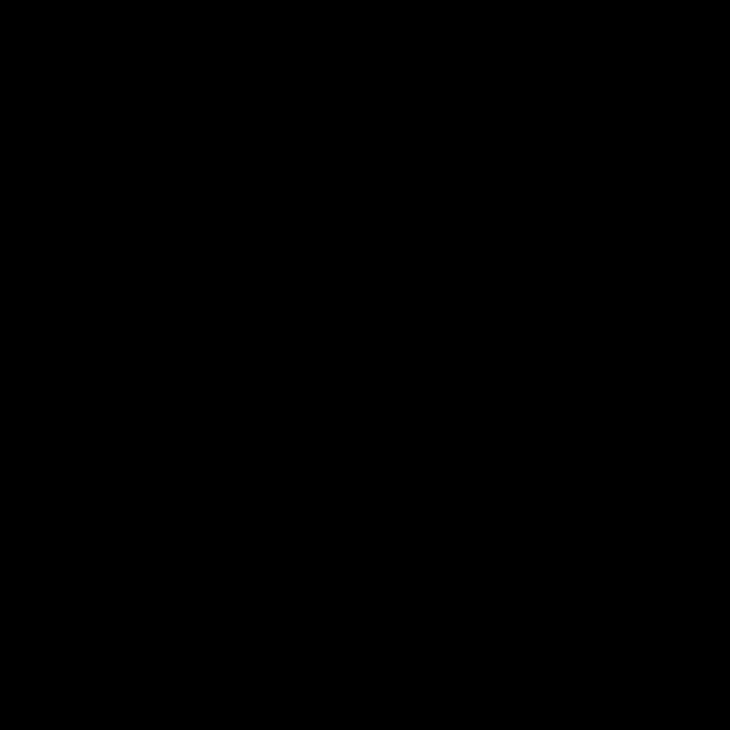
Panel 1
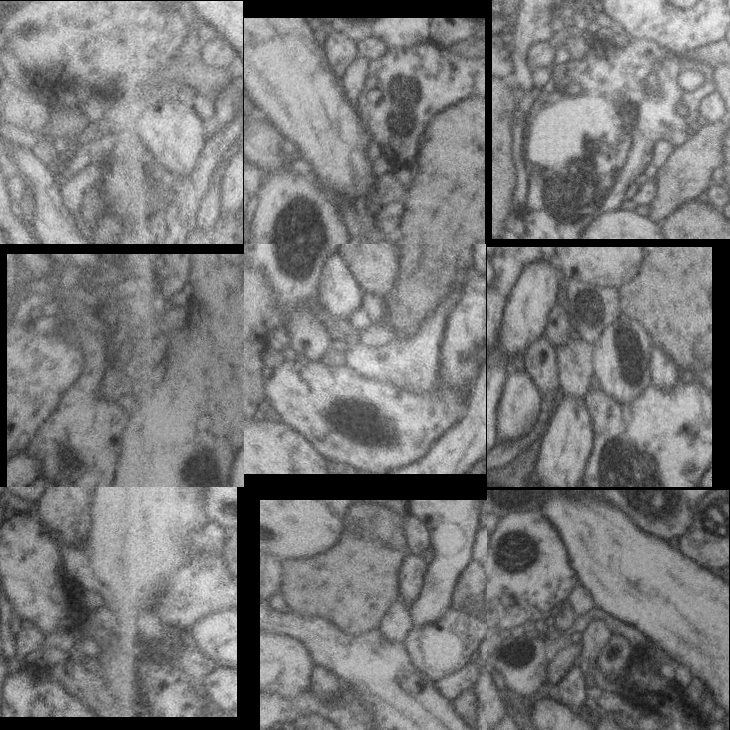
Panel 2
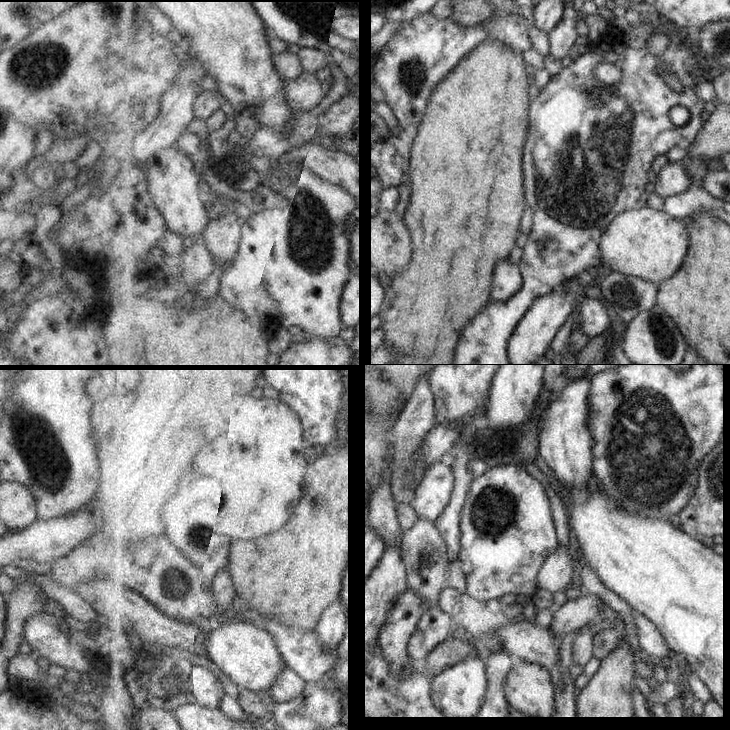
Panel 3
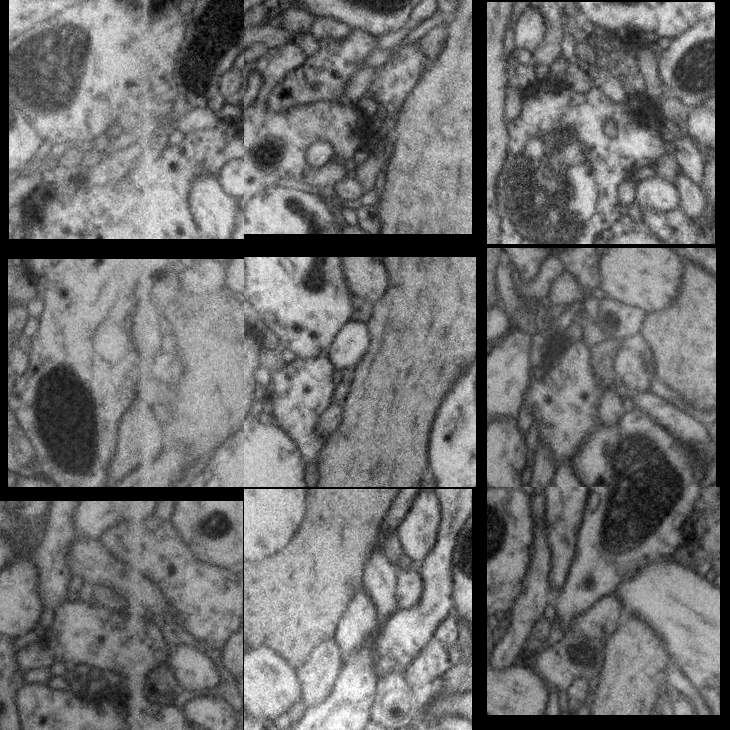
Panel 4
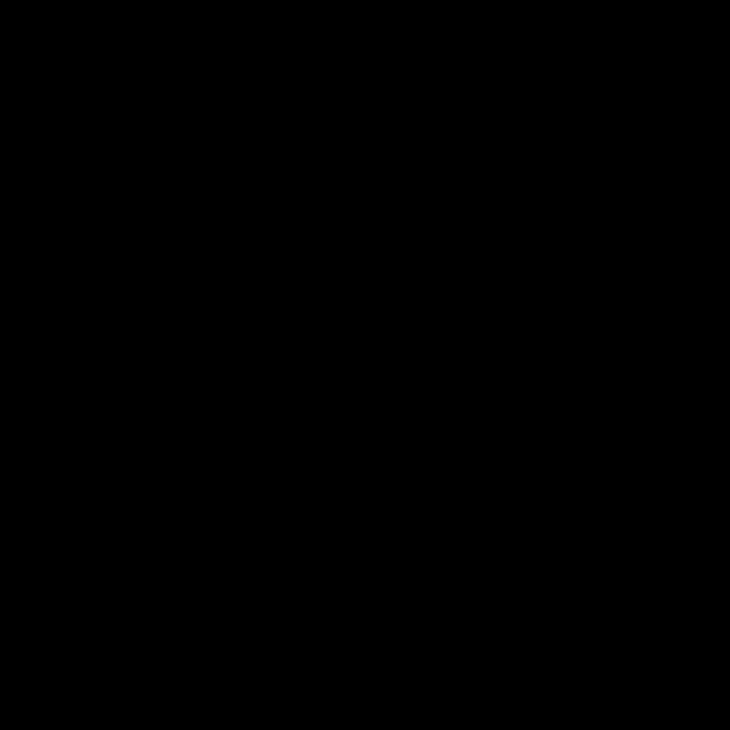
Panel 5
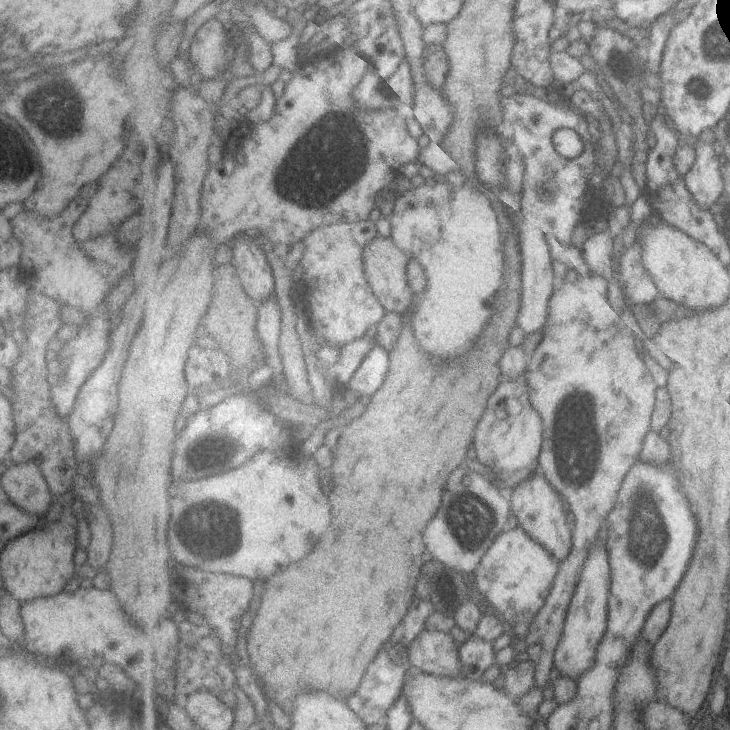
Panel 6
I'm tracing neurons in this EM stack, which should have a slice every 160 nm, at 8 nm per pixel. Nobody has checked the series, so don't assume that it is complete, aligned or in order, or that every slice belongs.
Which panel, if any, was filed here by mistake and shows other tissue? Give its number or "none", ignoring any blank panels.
none

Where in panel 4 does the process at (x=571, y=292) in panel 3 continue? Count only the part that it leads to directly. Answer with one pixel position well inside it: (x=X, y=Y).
(x=503, y=378)

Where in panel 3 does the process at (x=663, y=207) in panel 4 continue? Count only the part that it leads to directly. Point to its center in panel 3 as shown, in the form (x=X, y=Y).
(x=675, y=179)

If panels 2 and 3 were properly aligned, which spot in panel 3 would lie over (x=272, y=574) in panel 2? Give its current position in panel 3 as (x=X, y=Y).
(x=229, y=548)

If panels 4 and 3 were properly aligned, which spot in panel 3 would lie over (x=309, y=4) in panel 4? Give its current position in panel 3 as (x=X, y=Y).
(x=315, y=35)

